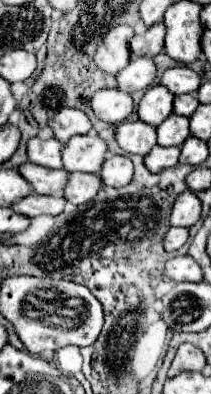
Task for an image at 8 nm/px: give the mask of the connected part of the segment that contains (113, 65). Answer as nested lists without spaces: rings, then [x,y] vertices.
[[[119,25],[115,29],[111,29],[101,45],[97,47],[97,53],[93,57],[97,69],[101,69],[103,73],[109,75],[117,75],[121,69],[125,69],[129,65],[129,41],[133,37],[133,29],[129,25]]]

